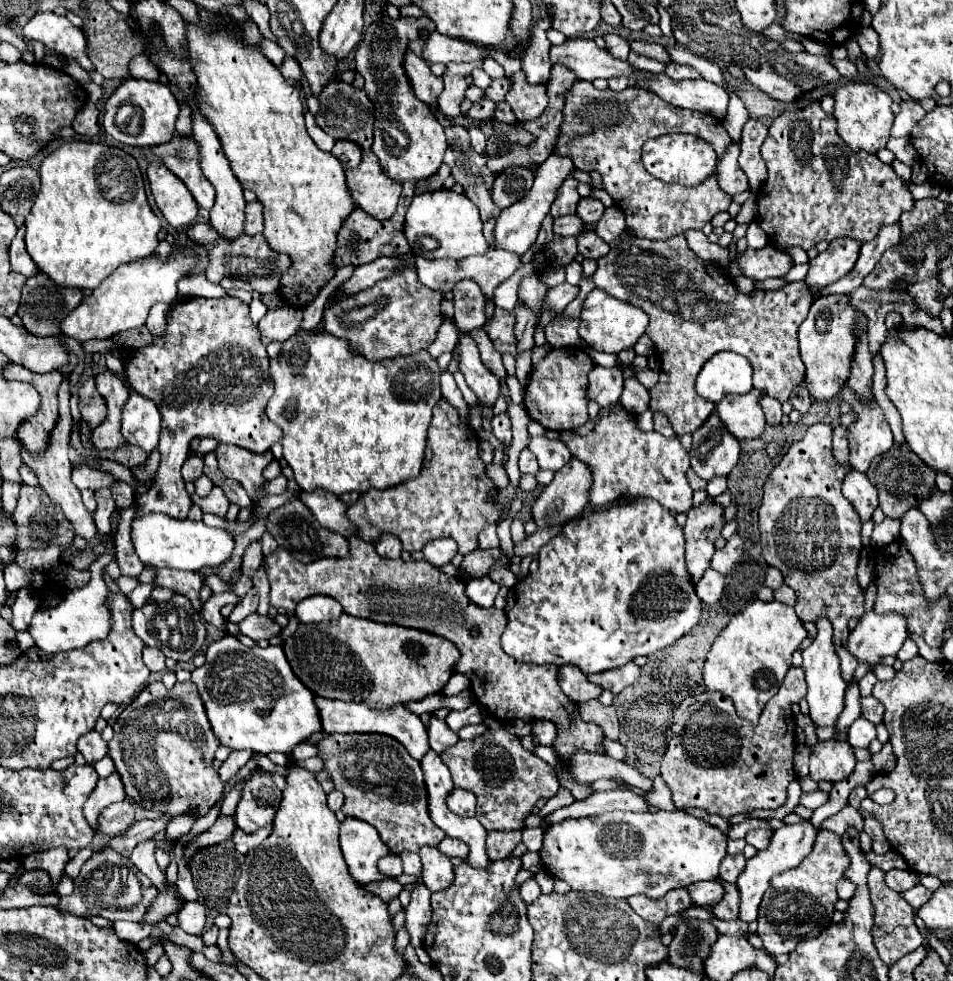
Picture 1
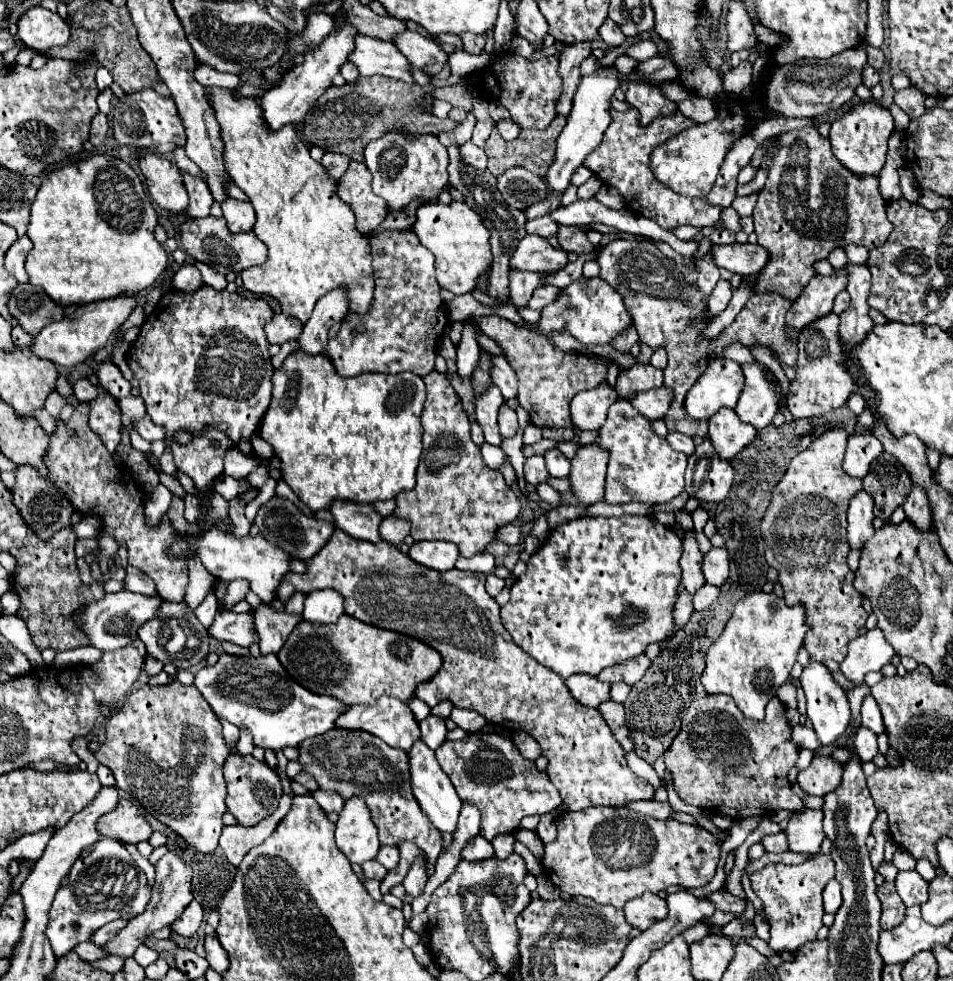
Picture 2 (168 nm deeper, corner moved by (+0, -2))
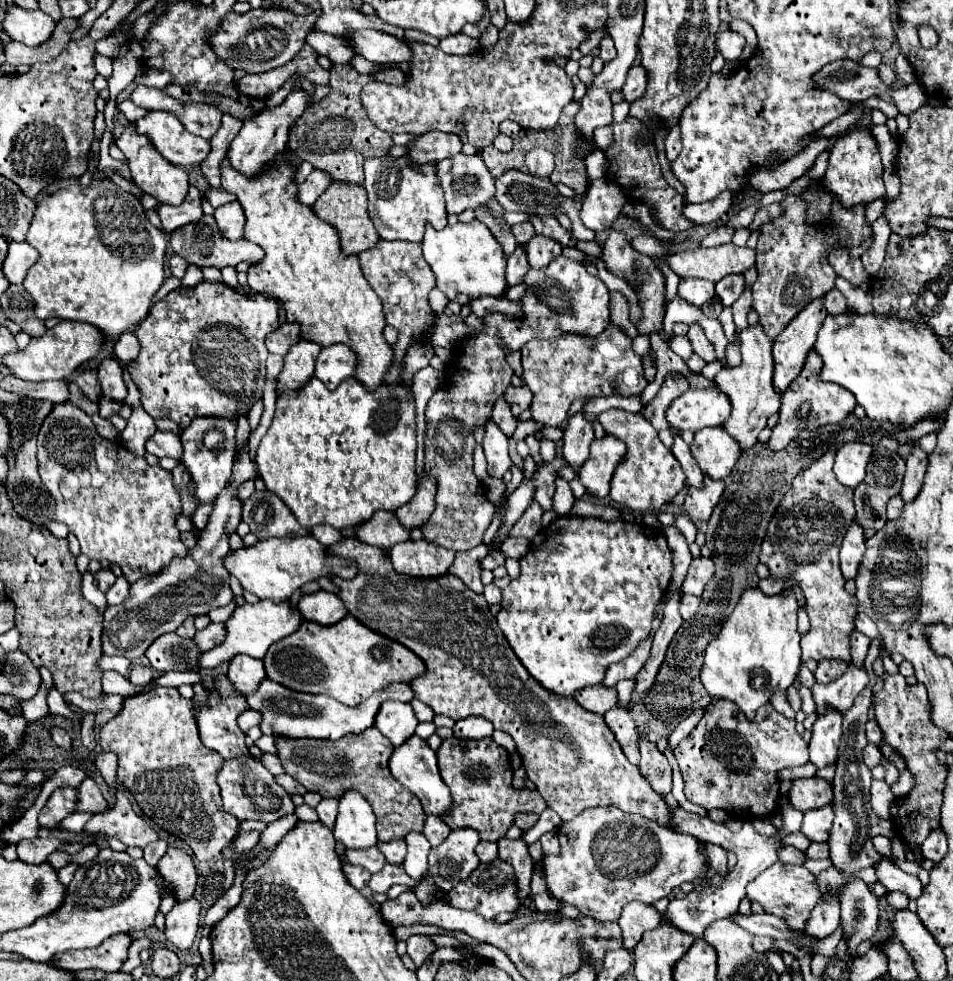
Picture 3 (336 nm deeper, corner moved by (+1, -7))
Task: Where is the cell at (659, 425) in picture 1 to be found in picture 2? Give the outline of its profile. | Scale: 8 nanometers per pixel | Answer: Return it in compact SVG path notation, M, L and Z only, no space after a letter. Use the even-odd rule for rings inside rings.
M669 432L669 434L667 434L667 442L671 444L671 448L675 448L675 450L679 450L679 452L685 452L687 456L691 456L693 450L695 450L693 440L691 440L689 436L685 436L685 434Z

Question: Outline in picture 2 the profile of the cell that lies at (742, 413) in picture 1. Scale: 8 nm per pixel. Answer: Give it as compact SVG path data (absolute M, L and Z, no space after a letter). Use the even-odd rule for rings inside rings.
M721 408L713 418L709 418L709 440L725 460L733 460L737 452L755 440L755 436L755 426L741 422L733 408Z

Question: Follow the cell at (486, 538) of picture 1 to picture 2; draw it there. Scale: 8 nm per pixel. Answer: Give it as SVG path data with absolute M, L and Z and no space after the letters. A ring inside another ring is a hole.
M509 524L509 526L503 526L501 530L497 530L495 534L495 540L501 540L509 546L515 546L519 544L519 538L521 538L521 528L515 526L515 524Z

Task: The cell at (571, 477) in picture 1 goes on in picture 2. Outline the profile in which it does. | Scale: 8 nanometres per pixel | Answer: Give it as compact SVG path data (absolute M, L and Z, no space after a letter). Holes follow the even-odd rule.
M595 444L581 446L577 454L571 458L571 472L569 472L571 492L581 504L591 506L603 500L605 468L607 468L607 454Z

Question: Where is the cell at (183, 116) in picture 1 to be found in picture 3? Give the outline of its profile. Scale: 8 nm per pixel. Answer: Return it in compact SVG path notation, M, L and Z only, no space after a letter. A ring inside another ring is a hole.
M208 189L208 193L206 193L206 199L210 201L210 205L216 209L216 207L220 207L220 205L224 205L224 203L228 203L228 201L234 201L236 197L232 195L232 193L228 193L228 191L224 191L224 189Z

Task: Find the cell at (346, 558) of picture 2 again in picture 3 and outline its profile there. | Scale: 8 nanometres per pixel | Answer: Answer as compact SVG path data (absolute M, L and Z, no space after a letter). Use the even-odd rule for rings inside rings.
M354 537L342 539L340 543L332 545L330 551L340 557L352 557L358 561L356 579L332 579L340 587L340 599L348 607L350 615L354 615L372 631L402 643L424 661L426 671L410 683L416 699L430 705L438 715L446 715L454 721L466 719L470 715L482 715L494 725L494 729L512 735L528 779L534 781L546 805L556 811L562 821L572 821L588 807L614 805L626 813L638 813L646 819L652 819L662 827L670 825L672 815L664 797L650 787L636 765L628 763L604 717L584 711L574 699L564 699L552 695L552 691L544 691L544 687L540 687L540 683L528 675L524 665L520 665L482 595L476 595L450 573L436 579L408 579L406 575L396 575L396 571L390 567L390 559L382 549L366 545Z

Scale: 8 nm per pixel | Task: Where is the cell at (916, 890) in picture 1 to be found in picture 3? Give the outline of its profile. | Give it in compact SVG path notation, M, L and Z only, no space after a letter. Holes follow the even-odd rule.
M882 857L878 863L874 863L878 881L888 889L888 891L902 891L906 893L910 899L918 899L920 891L922 891L922 883L916 875L908 875L904 873L894 861Z

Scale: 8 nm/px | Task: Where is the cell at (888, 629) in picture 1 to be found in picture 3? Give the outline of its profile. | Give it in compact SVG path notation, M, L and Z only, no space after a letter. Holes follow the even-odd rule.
M848 667L848 671L838 677L836 681L830 681L828 685L814 685L812 691L812 699L816 703L816 711L818 715L824 715L826 709L834 709L838 713L846 713L854 699L860 695L860 691L868 685L868 671L866 669L856 669L856 667Z

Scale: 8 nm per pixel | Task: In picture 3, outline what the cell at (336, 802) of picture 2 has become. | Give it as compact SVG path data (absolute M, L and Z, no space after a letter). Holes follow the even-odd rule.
M332 797L332 799L322 799L320 805L316 807L318 821L324 823L328 829L334 827L334 821L336 821L336 807L338 807L338 799L336 799L336 797Z

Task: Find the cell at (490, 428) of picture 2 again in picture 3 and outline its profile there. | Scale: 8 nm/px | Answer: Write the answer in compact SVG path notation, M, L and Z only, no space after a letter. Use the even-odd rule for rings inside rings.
M488 423L482 447L488 461L488 475L502 479L504 473L512 467L512 461L508 455L508 437L498 431L496 423Z

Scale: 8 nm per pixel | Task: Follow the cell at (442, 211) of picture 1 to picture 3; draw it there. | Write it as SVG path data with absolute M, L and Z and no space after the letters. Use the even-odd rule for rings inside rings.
M474 219L472 223L456 223L448 225L442 231L436 231L428 227L424 241L424 259L428 261L430 269L436 275L436 287L452 301L466 305L476 297L490 295L490 297L502 297L508 283L506 283L506 257L502 245L496 241L496 237L490 233L490 229Z

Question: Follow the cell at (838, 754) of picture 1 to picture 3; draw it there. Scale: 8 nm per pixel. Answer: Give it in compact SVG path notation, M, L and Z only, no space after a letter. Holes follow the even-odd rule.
M810 777L810 779L796 779L788 791L790 805L802 813L820 809L828 805L832 797L832 785L826 783L824 779Z

